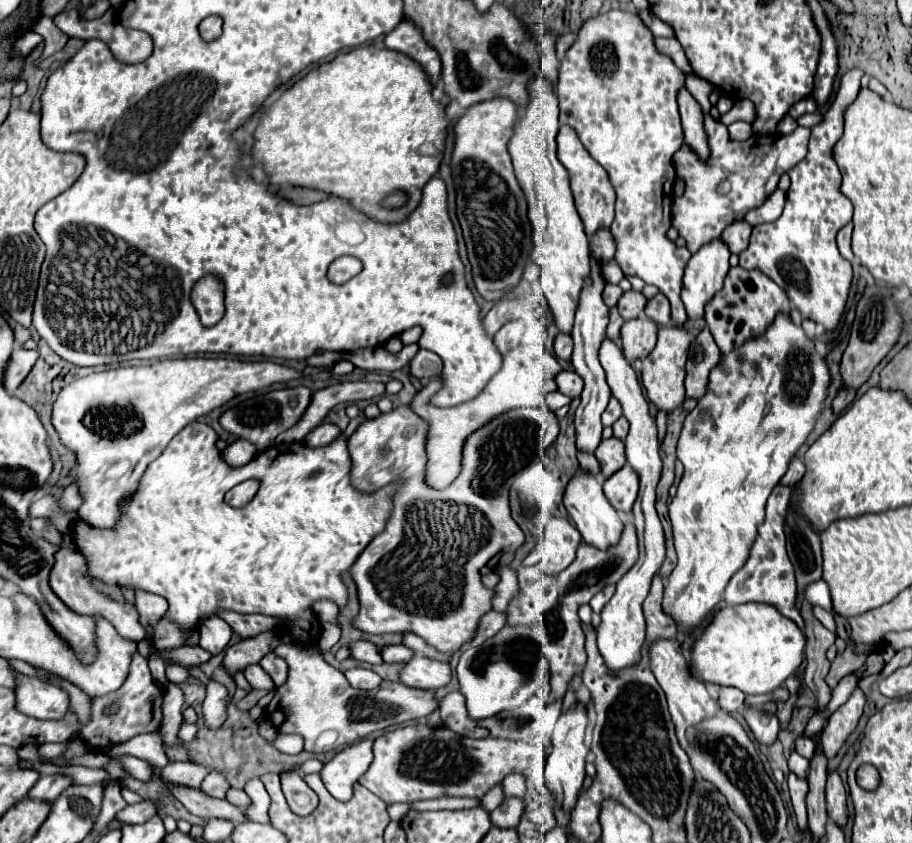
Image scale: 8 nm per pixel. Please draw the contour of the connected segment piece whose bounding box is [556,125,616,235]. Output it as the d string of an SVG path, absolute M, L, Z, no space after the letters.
M562 125L560 127L560 133L558 133L556 141L558 141L558 159L570 171L576 209L578 209L582 221L584 221L586 233L592 235L592 233L596 233L602 227L610 227L612 221L614 221L616 193L614 193L614 187L610 183L610 177L608 177L606 169L598 161L594 161L590 157L590 153L584 149L582 141L578 139L578 135L574 133L574 129L570 125Z

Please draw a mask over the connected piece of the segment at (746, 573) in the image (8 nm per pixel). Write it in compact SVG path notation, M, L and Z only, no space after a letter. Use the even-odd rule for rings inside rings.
M778 485L774 487L774 493L768 497L766 503L766 521L758 529L758 537L750 549L750 557L744 563L742 569L734 573L730 579L724 601L730 605L742 605L742 603L766 603L776 607L784 617L792 619L800 629L804 629L804 619L794 607L796 601L796 579L794 579L794 567L790 565L788 553L786 553L786 535L784 535L784 517L788 511L790 501L790 487Z

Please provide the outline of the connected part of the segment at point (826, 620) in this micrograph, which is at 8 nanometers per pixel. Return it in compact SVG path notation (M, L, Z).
M812 607L812 613L814 613L814 617L816 617L816 619L826 627L826 629L830 629L830 631L834 631L834 629L836 629L832 613L828 613L828 611L826 611L826 609L822 609L822 607Z

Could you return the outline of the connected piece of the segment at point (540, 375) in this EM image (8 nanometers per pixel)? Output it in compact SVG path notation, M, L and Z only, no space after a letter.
M520 345L516 349L510 349L504 355L502 369L488 381L484 391L474 401L468 401L468 403L462 403L456 407L448 407L448 409L432 407L428 403L432 393L436 393L442 385L440 379L428 381L410 401L410 409L428 423L426 485L432 489L446 489L448 485L452 485L462 469L462 449L464 449L466 439L474 431L478 431L480 427L490 423L494 417L498 417L510 409L516 409L516 407L532 407L536 399L540 399L542 395L546 395L550 391L556 391L558 387L556 387L554 379L560 371L562 371L562 365L544 347Z

